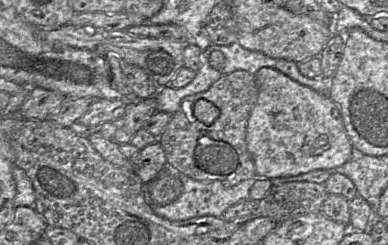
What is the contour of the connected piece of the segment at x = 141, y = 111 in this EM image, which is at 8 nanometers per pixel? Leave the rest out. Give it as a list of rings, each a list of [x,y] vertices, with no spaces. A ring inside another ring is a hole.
[[[155,95],[126,103],[124,115],[118,121],[111,122],[117,127],[113,140],[119,145],[129,144],[137,131],[157,112]]]

